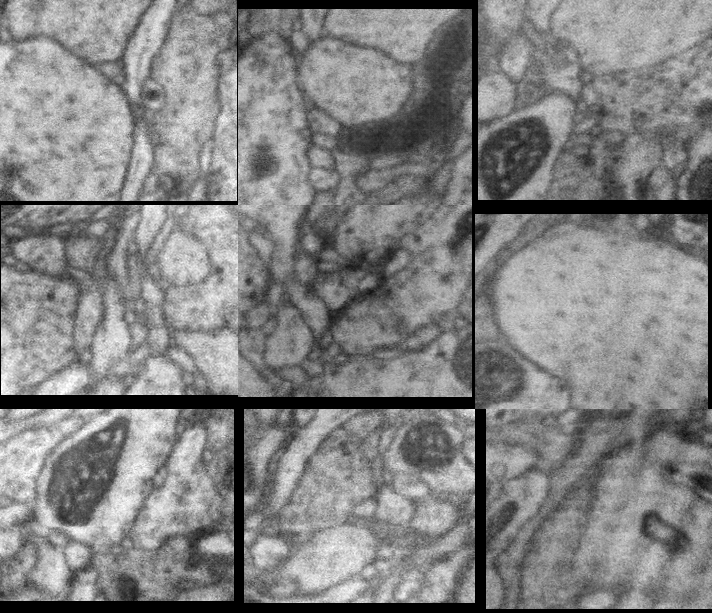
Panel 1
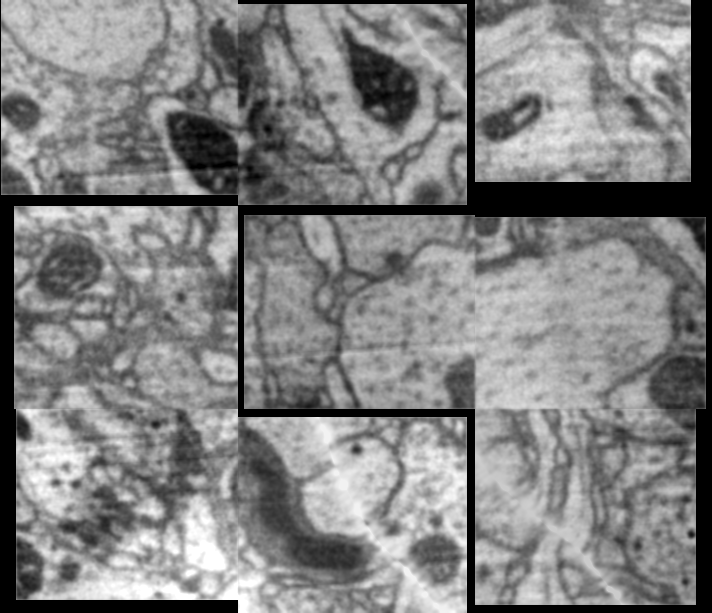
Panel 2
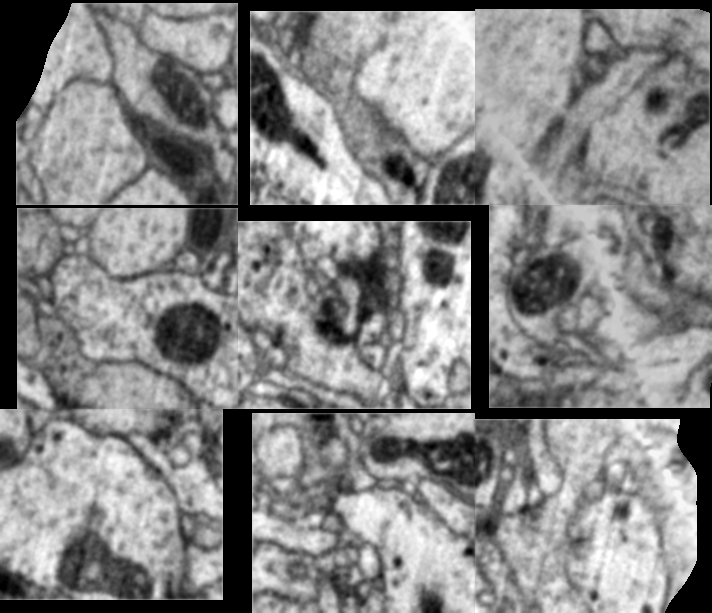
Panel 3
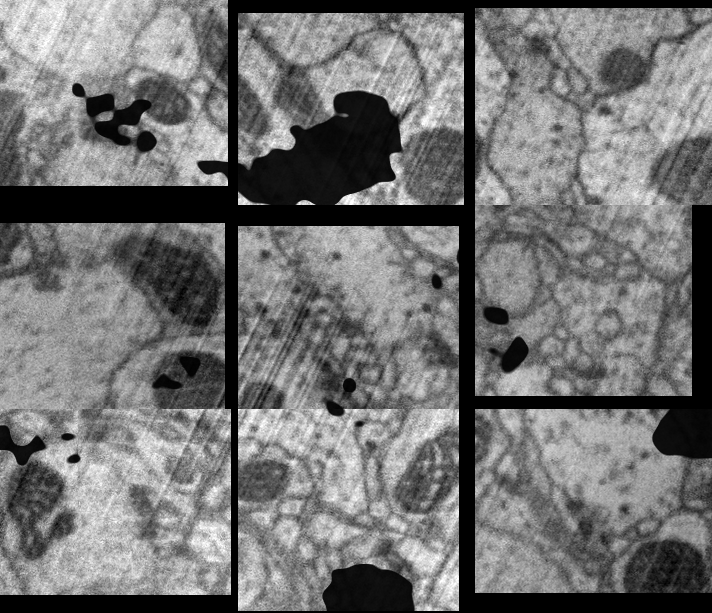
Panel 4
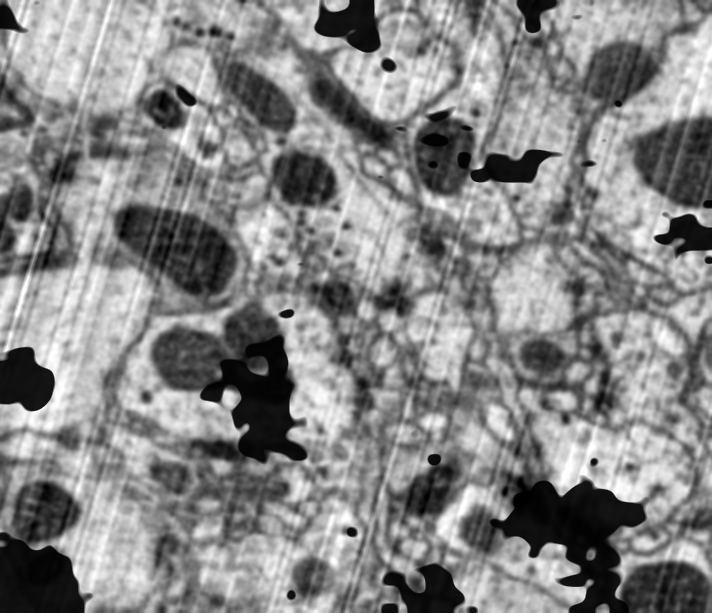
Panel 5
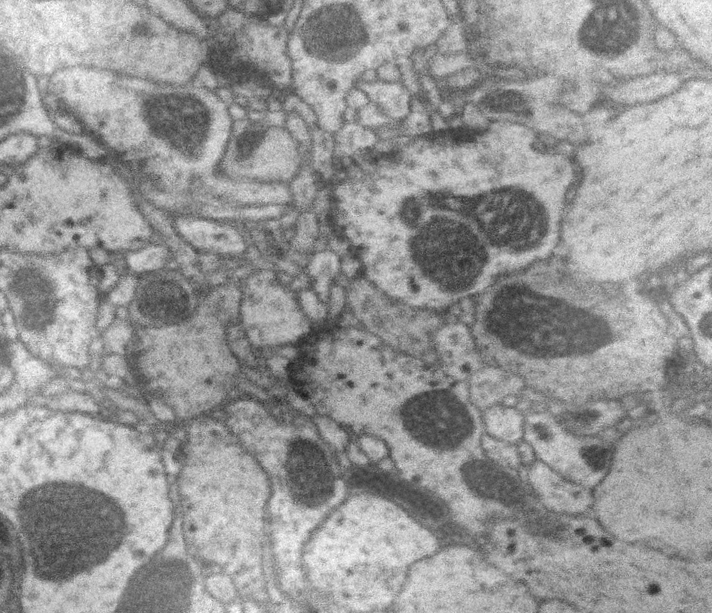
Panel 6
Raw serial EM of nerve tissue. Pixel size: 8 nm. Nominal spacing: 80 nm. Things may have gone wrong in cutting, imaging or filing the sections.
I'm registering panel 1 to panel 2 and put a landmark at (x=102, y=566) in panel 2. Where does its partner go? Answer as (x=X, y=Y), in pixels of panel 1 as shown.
(x=390, y=355)

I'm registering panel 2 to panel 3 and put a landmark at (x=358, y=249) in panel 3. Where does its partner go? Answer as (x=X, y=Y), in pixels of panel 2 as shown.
(x=75, y=496)

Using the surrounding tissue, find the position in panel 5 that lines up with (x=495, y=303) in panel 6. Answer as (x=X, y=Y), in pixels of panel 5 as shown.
(x=220, y=277)

